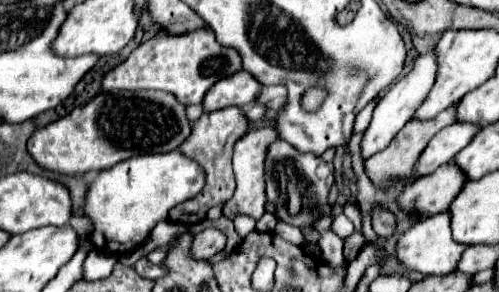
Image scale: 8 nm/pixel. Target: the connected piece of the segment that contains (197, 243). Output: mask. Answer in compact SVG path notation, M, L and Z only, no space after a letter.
M210 227L210 229L204 229L194 235L190 255L196 259L208 259L208 257L220 253L224 249L224 245L226 245L226 237L218 229Z

